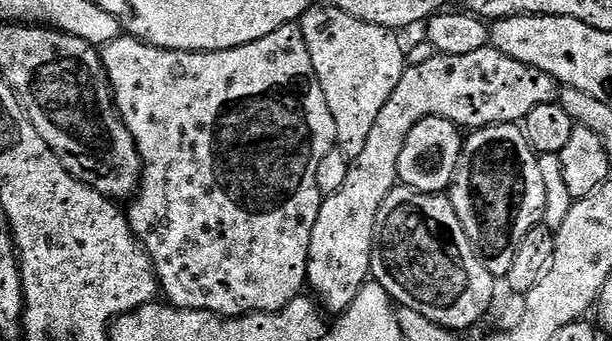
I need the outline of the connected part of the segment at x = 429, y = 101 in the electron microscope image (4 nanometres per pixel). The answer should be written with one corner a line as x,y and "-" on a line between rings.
490,45
477,49
477,53
464,55
437,53
421,65
408,66
401,81
397,81
397,89
393,89
393,97
389,97
389,101
385,101
385,109
377,113
377,125
373,125
364,151
351,160
345,185
341,185
337,193
326,196
317,213
317,225
313,225
313,237
309,237
306,286
320,308
331,317
342,315
349,309
349,305
353,305
357,293
361,293
361,289
371,279
371,254
377,213
385,197
389,197
389,193
394,191
399,183
397,161
401,161
401,148
405,146
405,137
409,137
409,129
413,129
417,121
430,115
441,115
453,121
460,129
478,129
498,123
522,124
527,115
537,109
537,105
556,102
560,91
560,84
556,83
549,73
521,61
513,61
513,57
505,57
505,53

